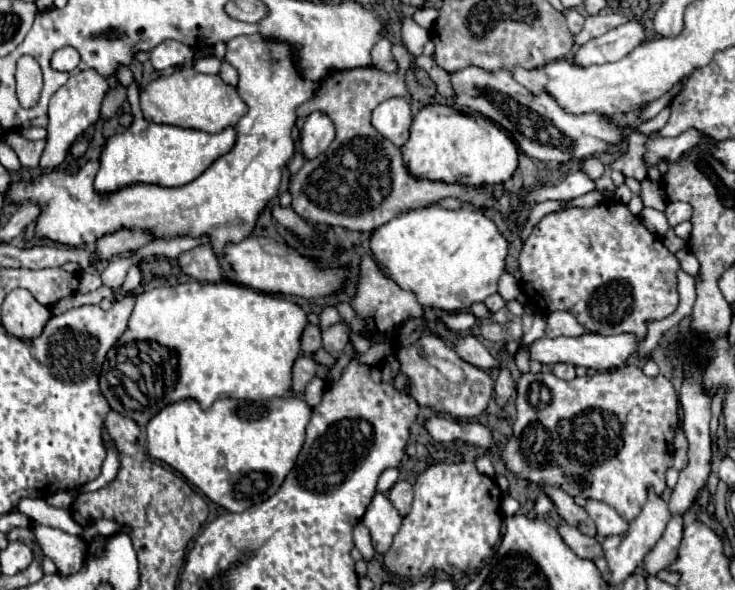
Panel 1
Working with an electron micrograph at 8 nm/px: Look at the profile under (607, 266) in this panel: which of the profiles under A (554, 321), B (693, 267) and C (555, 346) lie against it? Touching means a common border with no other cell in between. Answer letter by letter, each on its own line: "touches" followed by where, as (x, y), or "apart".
A: touches (571, 315)
B: touches (677, 261)
C: touches (614, 334)

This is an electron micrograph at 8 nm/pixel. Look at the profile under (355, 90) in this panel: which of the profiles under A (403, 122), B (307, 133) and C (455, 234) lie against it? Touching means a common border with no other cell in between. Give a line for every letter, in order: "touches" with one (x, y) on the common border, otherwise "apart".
A: touches (376, 129)
B: touches (334, 130)
C: touches (401, 213)

